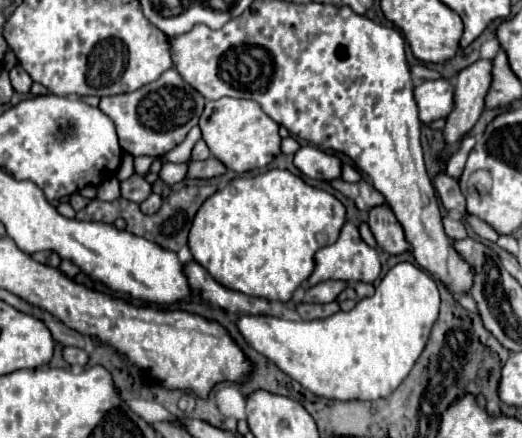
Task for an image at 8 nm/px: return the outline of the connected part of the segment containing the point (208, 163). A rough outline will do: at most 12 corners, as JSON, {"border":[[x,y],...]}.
{"border":[[214,156],[190,162],[188,178],[214,178],[226,166]]}

